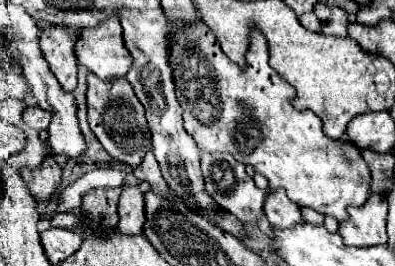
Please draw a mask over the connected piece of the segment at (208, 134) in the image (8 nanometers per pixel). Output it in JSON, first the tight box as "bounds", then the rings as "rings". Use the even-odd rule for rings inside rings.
{"bounds":[171,22,371,222],"rings":[[[195,22],[191,26],[177,24],[171,30],[179,38],[171,46],[171,68],[177,98],[183,108],[185,130],[191,138],[195,138],[203,152],[231,152],[235,158],[239,158],[239,162],[251,164],[259,174],[263,174],[269,180],[271,192],[283,188],[297,206],[311,208],[323,216],[333,216],[337,222],[345,222],[349,218],[349,206],[363,206],[369,200],[371,172],[363,162],[359,148],[353,142],[325,136],[321,130],[321,120],[315,112],[297,110],[293,106],[295,88],[283,82],[269,66],[267,42],[259,32],[253,32],[251,48],[247,52],[247,66],[241,68],[223,54],[213,32],[203,22]]]}

